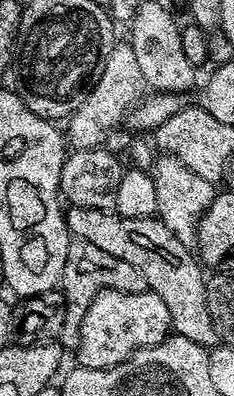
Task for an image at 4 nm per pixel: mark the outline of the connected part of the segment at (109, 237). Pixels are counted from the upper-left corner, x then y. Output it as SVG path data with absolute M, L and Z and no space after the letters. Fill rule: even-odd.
M72 207L67 210L66 220L69 234L75 240L94 243L94 247L102 247L102 251L114 255L114 259L123 259L130 263L130 267L138 267L138 271L142 271L142 279L146 279L148 289L166 303L175 336L185 337L205 347L217 344L214 323L210 323L210 311L206 307L205 278L200 277L201 262L197 254L184 245L174 231L170 231L170 227L156 217L130 219L106 209Z

